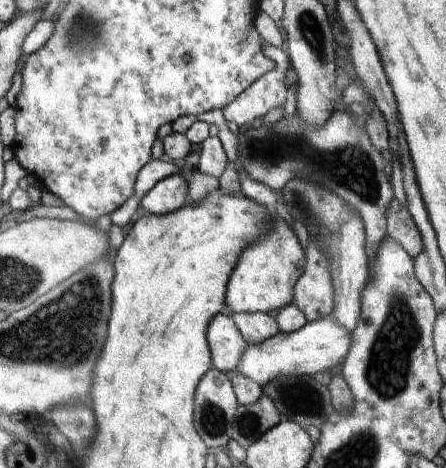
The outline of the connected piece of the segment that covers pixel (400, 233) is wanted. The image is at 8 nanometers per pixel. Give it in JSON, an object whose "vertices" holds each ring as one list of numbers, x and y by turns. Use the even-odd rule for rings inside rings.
{"vertices":[[391,201,385,221,387,234,391,235,413,258,423,251,421,234,406,205,399,204,399,201]]}

